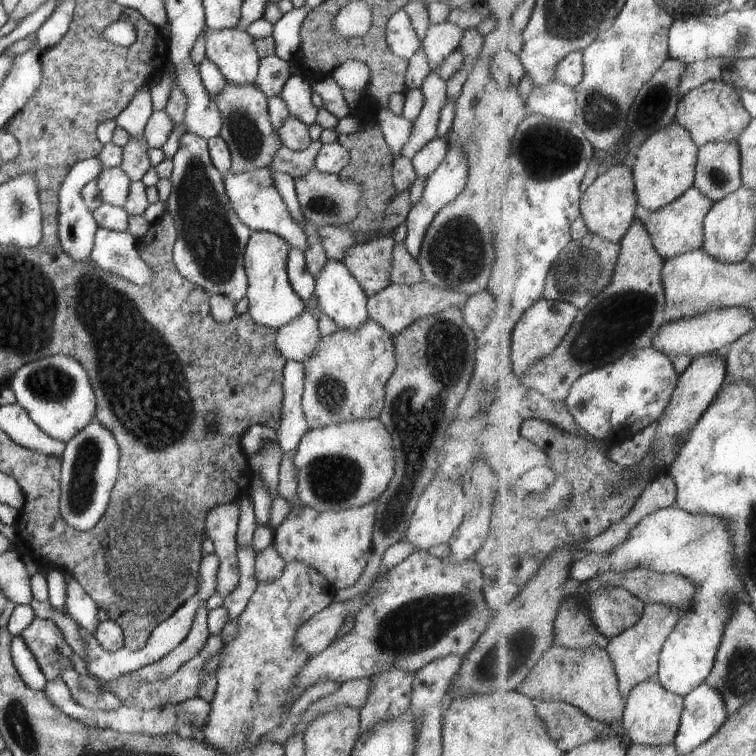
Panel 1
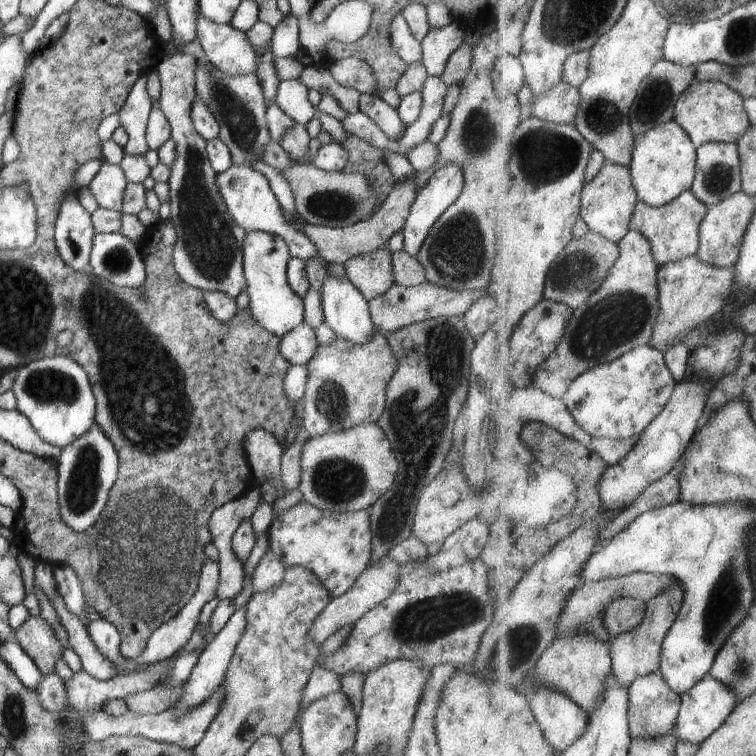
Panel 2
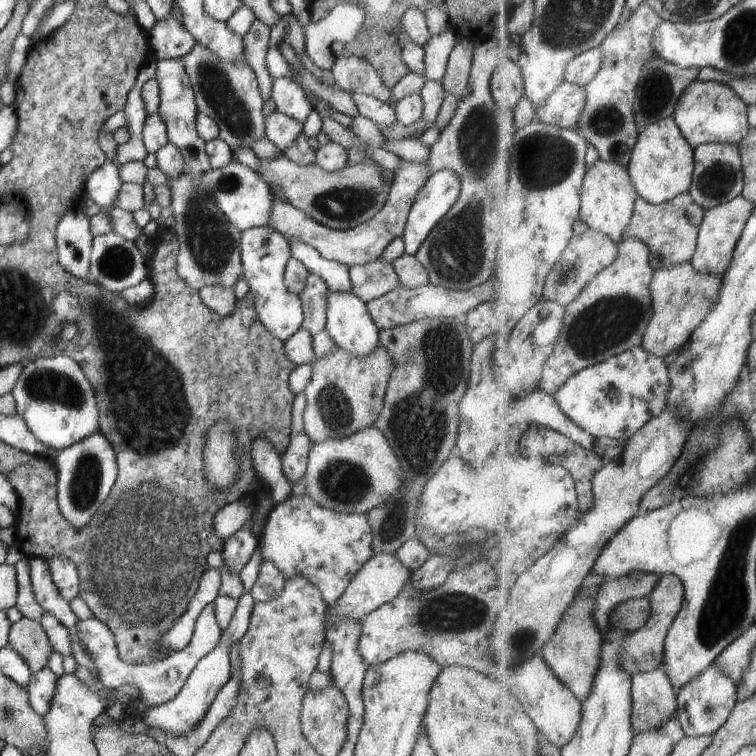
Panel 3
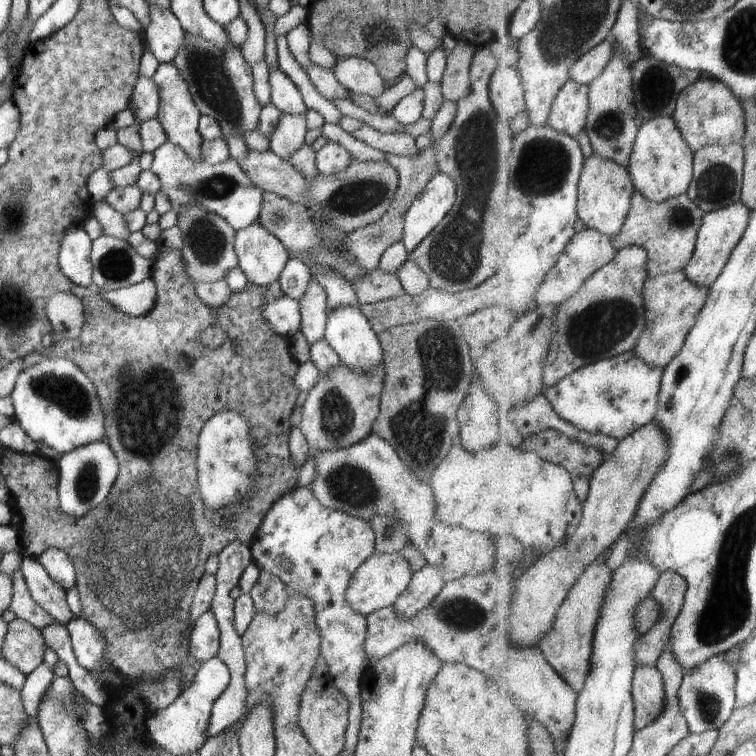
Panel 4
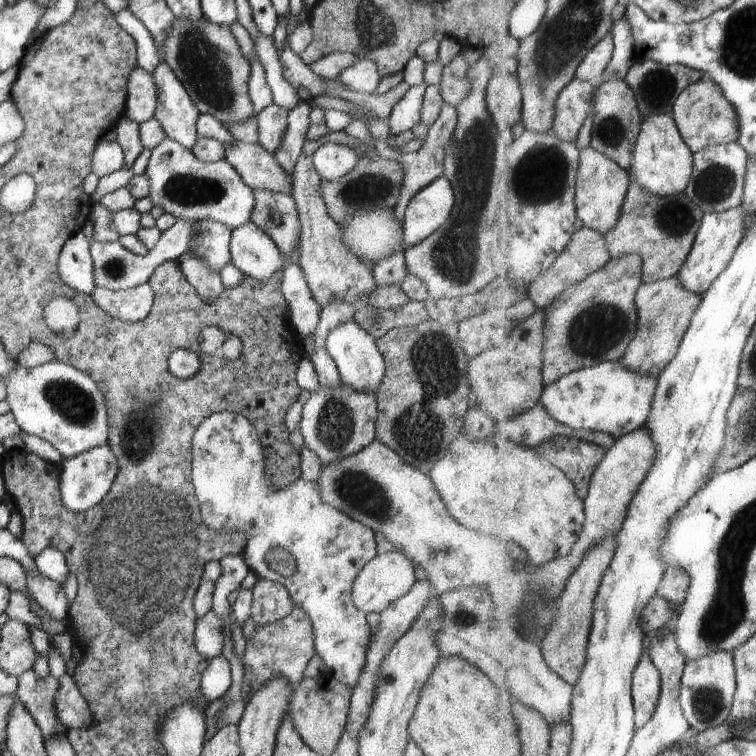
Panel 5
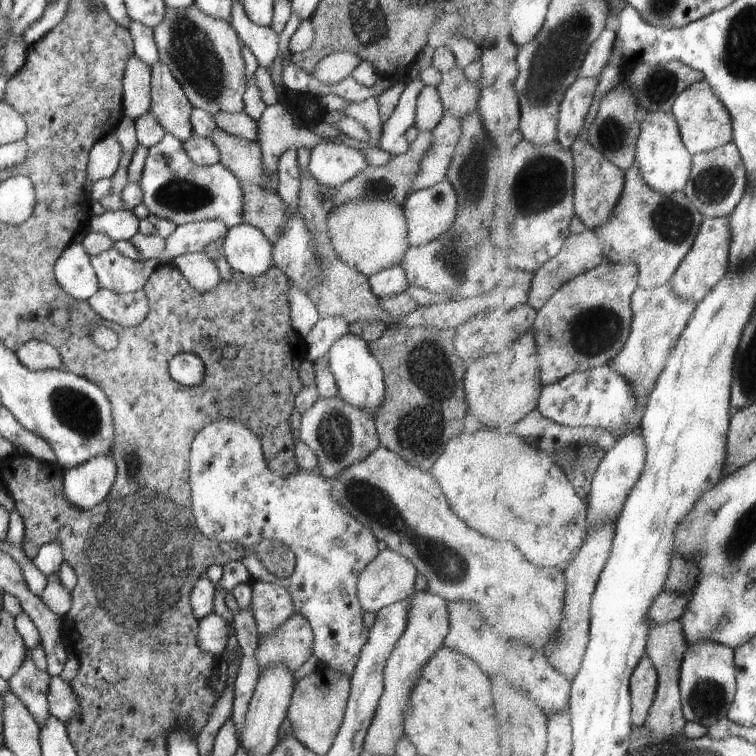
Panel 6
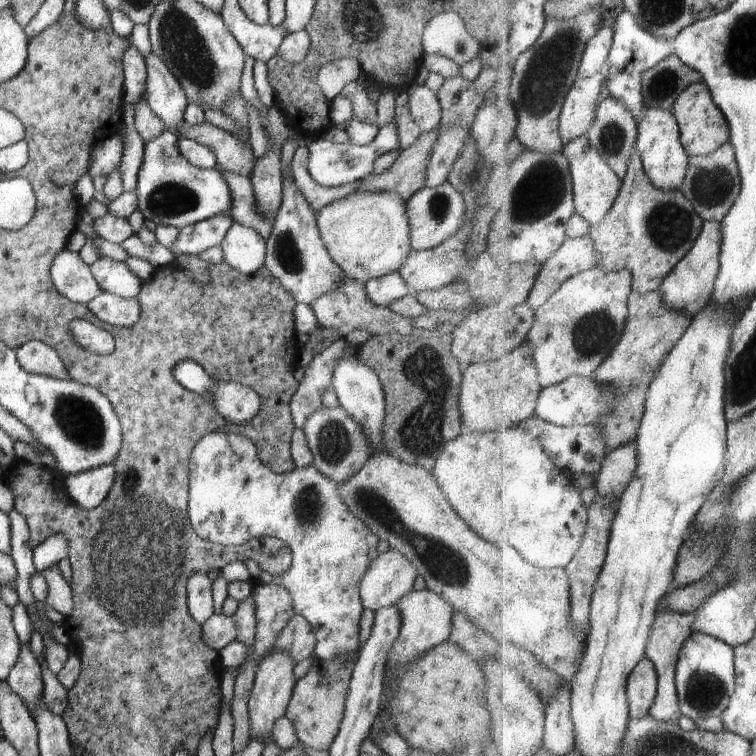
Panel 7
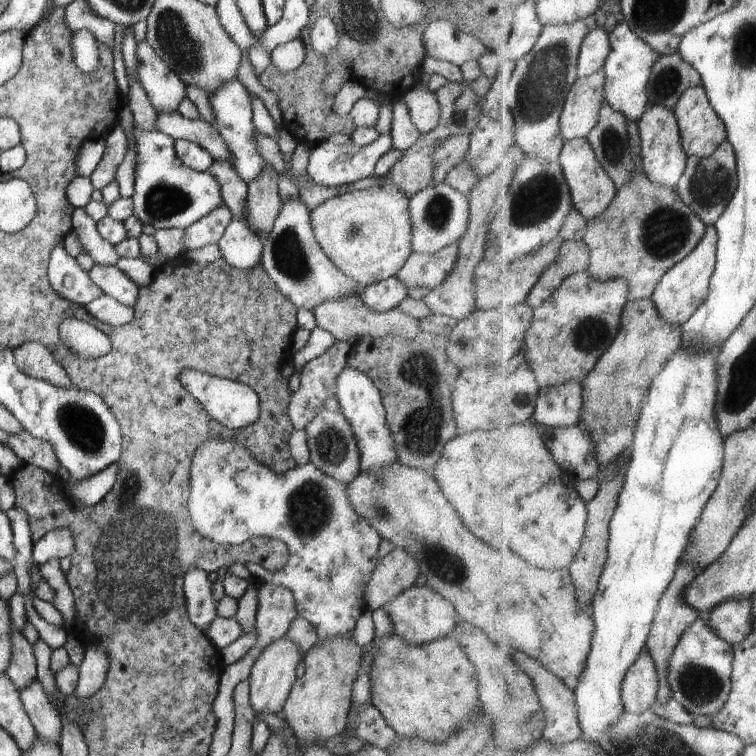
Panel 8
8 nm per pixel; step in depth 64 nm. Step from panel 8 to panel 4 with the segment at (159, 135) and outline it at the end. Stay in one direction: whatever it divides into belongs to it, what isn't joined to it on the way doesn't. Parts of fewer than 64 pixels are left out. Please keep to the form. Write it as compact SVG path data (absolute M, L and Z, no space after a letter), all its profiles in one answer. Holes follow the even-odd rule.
M200 115L197 130L203 140L224 140L229 148L229 159L216 165L206 164L206 162L194 164L182 148L167 141L152 153L153 162L150 170L160 180L158 192L161 191L167 196L176 214L180 214L180 210L184 208L204 208L204 212L212 212L224 218L234 230L258 223L260 212L262 212L263 190L252 184L246 172L234 162L234 160L240 162L242 158L248 156L246 143L236 136L224 138L218 122L208 115Z

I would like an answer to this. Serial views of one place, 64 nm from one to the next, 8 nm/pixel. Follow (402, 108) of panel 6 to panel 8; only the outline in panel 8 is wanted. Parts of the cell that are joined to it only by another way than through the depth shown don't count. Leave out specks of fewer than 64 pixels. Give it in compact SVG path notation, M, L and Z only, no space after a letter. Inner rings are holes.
M381 134L376 142L363 147L359 147L353 142L347 145L337 145L330 141L322 141L309 147L309 160L306 162L307 173L312 181L323 187L339 187L350 184L373 176L374 166L381 156L390 152L391 147L394 148L391 134Z

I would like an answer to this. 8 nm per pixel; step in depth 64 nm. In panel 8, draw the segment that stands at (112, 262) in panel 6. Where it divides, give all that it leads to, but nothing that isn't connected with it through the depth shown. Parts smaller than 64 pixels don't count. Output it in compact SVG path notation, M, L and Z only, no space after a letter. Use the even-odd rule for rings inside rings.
M95 264L94 268L87 273L90 280L104 292L104 295L111 296L116 302L128 308L135 308L139 288L122 270L118 270L116 265L98 266Z

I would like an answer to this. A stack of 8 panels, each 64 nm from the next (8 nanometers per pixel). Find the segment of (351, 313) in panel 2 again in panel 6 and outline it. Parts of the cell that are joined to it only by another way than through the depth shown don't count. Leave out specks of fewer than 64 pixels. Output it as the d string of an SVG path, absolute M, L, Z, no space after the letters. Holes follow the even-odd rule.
M347 332L330 346L328 363L338 389L337 397L348 402L352 408L368 410L376 418L378 408L384 400L384 371L376 360L376 356L370 352L368 344L369 342L364 342L364 338Z

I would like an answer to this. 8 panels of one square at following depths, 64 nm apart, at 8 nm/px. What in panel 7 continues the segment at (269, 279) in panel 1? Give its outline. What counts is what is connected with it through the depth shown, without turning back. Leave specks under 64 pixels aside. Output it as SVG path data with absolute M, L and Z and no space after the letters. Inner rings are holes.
M234 221L219 244L223 260L244 274L252 274L264 266L265 240L253 228Z

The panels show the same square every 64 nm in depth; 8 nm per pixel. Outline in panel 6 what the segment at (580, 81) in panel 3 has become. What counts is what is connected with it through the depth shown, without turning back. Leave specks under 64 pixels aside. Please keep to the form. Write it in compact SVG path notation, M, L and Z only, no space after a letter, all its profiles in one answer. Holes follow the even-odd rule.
M612 14L607 30L594 43L591 51L588 52L587 59L584 64L582 64L582 70L580 70L580 76L578 76L578 78L600 78L600 76L602 76L602 72L604 72L606 66L610 64L612 54L614 54L617 48L620 16L621 14L618 14L618 16Z

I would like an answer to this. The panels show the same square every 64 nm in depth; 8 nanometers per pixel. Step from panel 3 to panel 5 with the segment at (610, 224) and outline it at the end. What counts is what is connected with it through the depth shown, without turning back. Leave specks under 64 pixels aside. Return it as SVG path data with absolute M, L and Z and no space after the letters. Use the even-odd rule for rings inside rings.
M593 145L580 150L580 172L576 206L579 218L584 226L596 229L598 232L613 232L623 218L624 206L627 203L628 190L632 184L632 174L622 168L618 162L612 160Z

